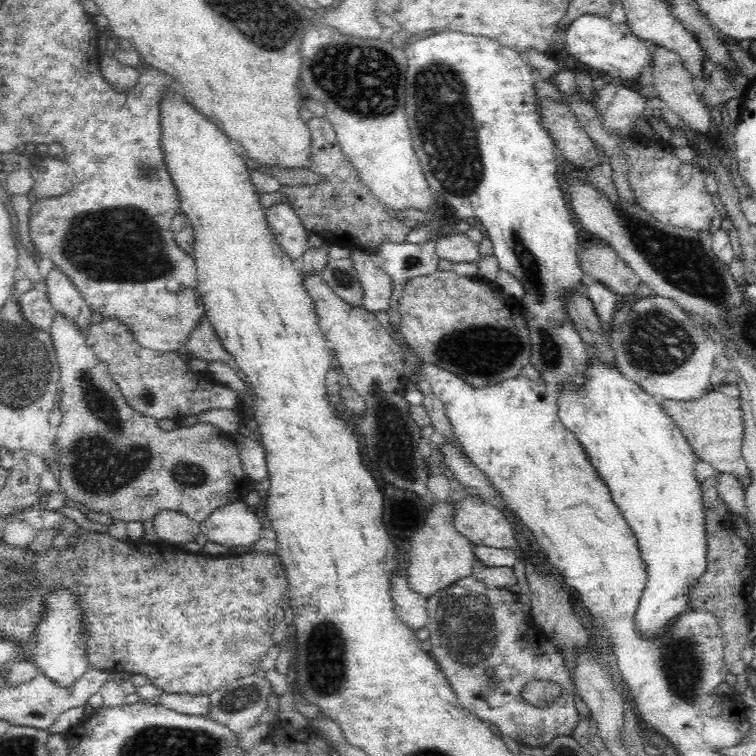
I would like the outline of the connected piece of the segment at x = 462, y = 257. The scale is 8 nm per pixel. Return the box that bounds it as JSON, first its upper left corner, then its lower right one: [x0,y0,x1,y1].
[435,233,481,263]

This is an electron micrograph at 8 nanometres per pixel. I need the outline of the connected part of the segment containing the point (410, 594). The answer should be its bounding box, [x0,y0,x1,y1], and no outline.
[390,575,427,632]

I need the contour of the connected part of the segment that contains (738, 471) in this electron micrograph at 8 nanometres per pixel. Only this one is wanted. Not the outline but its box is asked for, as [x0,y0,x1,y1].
[660,389,751,490]

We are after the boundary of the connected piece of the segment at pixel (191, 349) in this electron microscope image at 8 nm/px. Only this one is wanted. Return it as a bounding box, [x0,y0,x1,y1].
[184,317,234,366]

